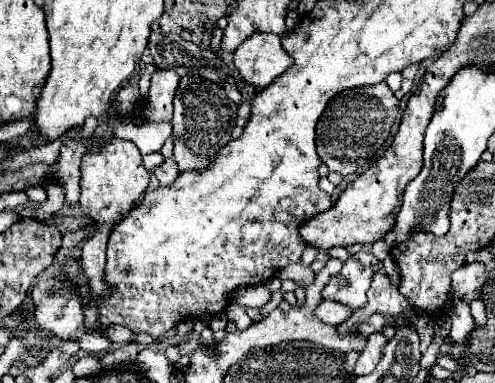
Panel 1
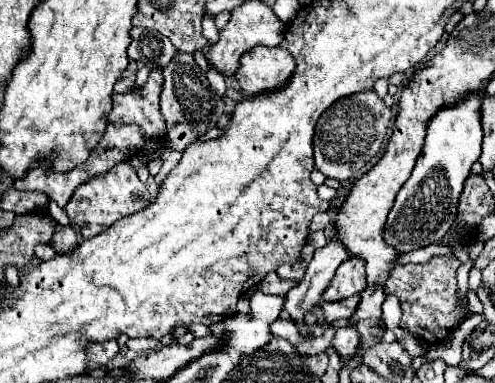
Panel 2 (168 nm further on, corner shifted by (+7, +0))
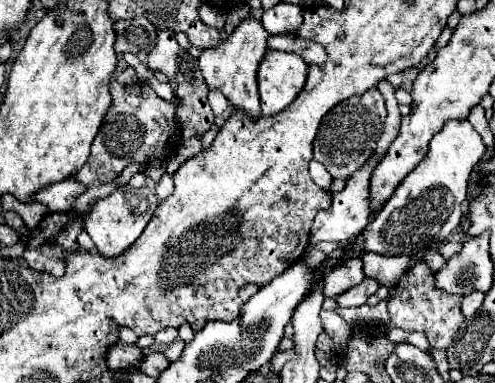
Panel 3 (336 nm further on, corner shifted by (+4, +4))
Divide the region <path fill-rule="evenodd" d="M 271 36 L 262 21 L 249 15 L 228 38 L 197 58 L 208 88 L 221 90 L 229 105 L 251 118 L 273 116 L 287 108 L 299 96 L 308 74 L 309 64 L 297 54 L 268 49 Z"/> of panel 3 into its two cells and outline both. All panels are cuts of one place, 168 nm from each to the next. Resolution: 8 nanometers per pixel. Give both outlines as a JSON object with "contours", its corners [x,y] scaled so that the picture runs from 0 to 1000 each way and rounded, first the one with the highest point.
{"contours":[[[[513,42],[489,52],[469,89],[446,104],[434,125],[414,128],[398,151],[408,198],[422,232],[440,230],[448,238],[463,274],[487,287],[507,308],[527,303],[527,272],[519,238],[519,178],[541,128],[541,102],[549,89],[533,73],[529,55]]],[[[541,131],[519,178],[519,238],[527,303],[572,290],[604,251],[624,167],[590,136]]]]}

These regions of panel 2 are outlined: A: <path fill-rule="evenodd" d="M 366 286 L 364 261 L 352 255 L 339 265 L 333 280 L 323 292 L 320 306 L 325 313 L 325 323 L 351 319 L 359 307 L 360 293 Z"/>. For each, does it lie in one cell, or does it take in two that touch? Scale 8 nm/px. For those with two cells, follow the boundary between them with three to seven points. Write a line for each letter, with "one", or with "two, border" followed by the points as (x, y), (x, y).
A: two, border (359, 294), (349, 295), (334, 301), (322, 301)

